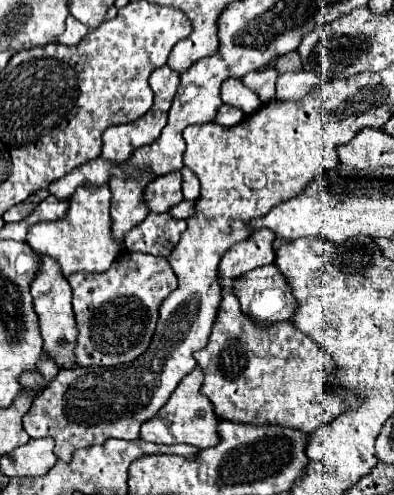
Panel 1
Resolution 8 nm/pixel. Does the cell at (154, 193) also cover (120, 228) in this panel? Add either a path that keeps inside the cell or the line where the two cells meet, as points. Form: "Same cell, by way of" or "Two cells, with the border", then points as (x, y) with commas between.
Two cells, with the border (149, 212), (149, 209), (145, 206), (145, 203), (142, 201), (142, 196), (144, 189), (146, 188), (146, 185), (152, 180), (152, 177)

